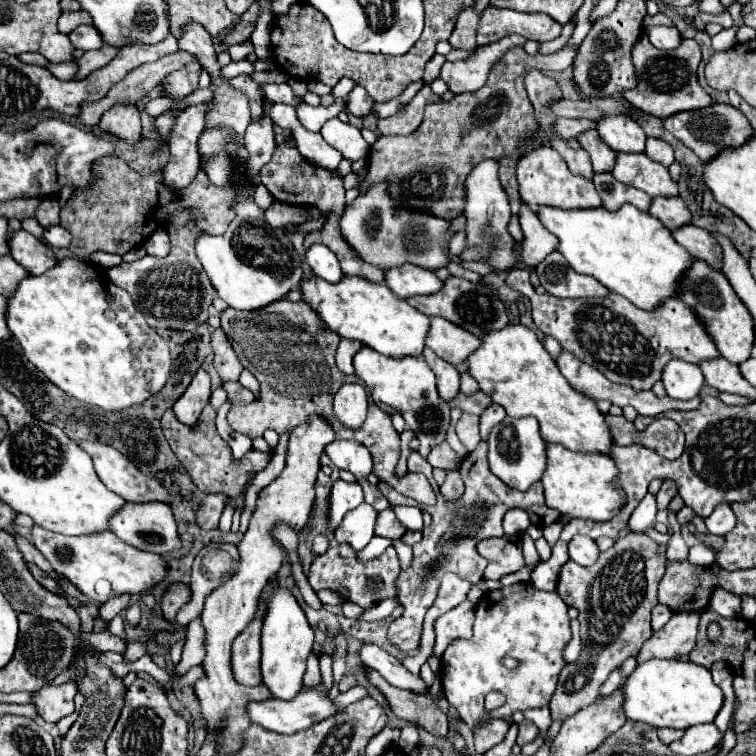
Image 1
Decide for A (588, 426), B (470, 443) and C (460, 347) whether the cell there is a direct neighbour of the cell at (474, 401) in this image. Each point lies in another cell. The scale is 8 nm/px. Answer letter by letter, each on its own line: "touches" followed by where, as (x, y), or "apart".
A: touches (486, 394)
B: touches (471, 414)
C: apart

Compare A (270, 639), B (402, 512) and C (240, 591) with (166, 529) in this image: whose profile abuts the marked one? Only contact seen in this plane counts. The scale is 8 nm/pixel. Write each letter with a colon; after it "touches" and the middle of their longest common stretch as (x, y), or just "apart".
A: apart
B: apart
C: apart

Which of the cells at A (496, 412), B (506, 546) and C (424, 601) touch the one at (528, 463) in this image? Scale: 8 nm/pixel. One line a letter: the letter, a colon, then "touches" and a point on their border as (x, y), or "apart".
A: touches (495, 425)
B: apart
C: touches (498, 477)

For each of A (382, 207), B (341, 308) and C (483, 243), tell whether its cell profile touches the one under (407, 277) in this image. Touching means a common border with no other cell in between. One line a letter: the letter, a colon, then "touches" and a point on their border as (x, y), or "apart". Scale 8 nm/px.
A: touches (411, 263)
B: touches (393, 292)
C: apart

